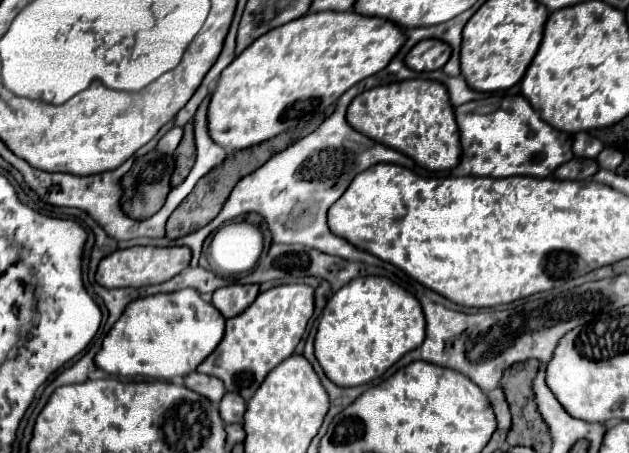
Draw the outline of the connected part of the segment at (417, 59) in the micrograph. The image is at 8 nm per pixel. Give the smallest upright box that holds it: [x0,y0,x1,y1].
[406,39,450,71]

